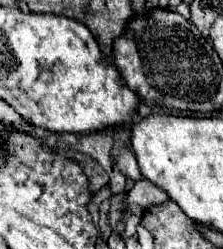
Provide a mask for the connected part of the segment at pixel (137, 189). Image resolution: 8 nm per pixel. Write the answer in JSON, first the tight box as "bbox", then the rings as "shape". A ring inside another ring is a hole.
{"bbox":[126,176,170,208],"shape":[[[142,176],[140,180],[136,180],[132,190],[128,192],[128,200],[126,202],[128,204],[138,204],[142,208],[148,208],[152,204],[160,204],[160,202],[166,202],[166,200],[170,200],[170,196],[162,188],[154,186],[150,180],[146,180]]]}

